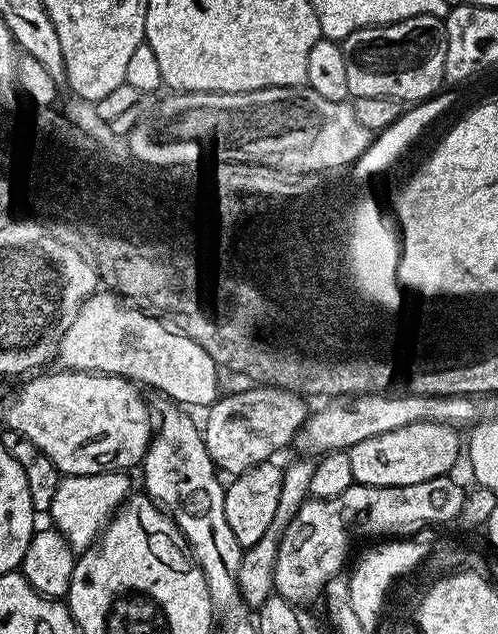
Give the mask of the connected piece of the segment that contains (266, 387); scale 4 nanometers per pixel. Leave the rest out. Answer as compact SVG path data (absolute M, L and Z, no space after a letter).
M255 384L250 388L236 394L224 393L212 402L206 411L207 423L201 426L205 448L224 475L238 476L262 462L272 461L278 450L294 443L296 432L309 417L309 410L299 403L300 395L290 389L275 384Z

